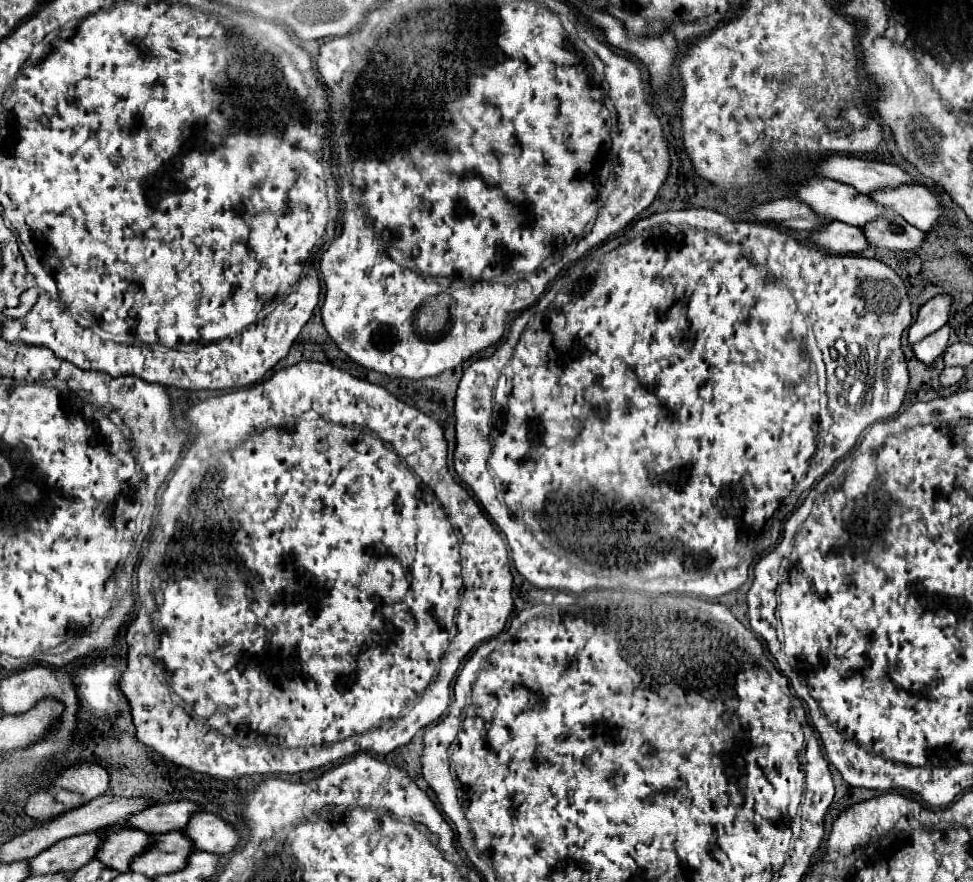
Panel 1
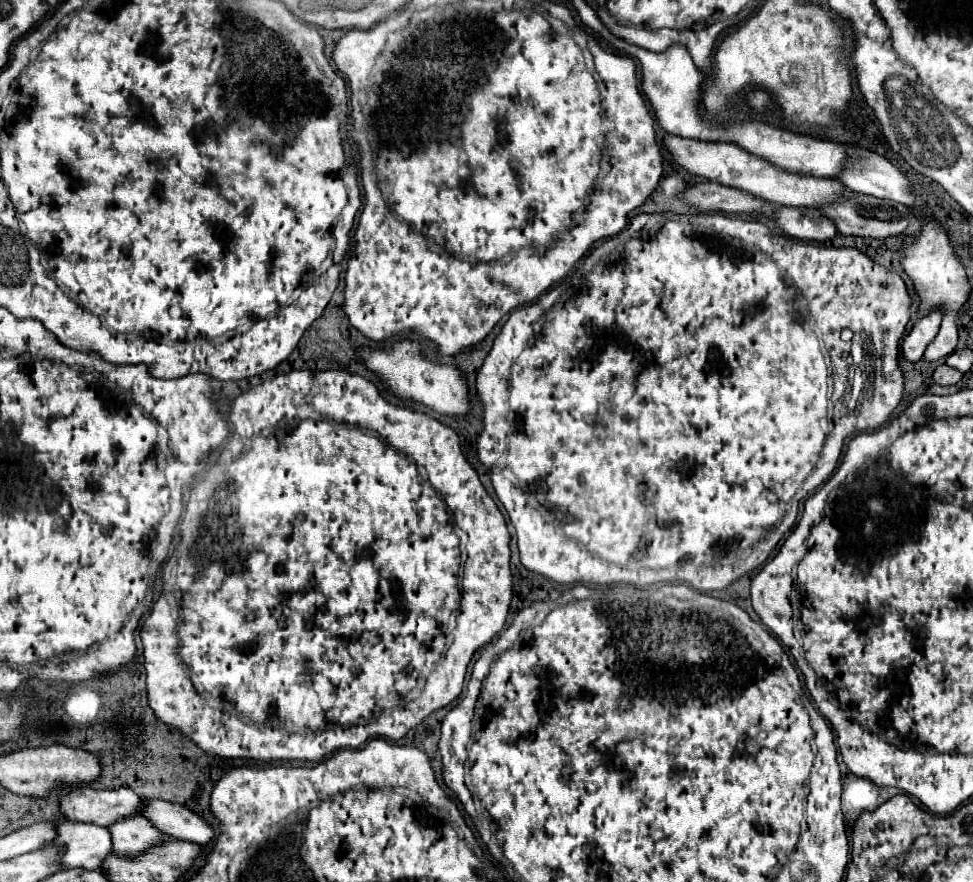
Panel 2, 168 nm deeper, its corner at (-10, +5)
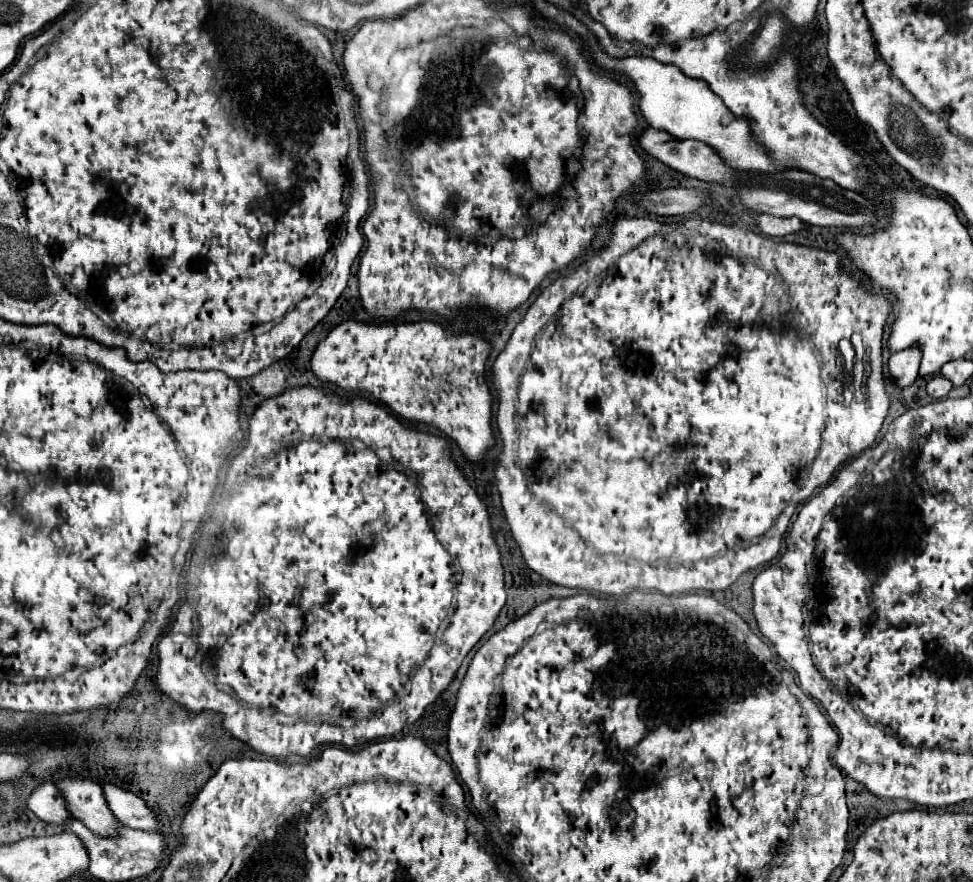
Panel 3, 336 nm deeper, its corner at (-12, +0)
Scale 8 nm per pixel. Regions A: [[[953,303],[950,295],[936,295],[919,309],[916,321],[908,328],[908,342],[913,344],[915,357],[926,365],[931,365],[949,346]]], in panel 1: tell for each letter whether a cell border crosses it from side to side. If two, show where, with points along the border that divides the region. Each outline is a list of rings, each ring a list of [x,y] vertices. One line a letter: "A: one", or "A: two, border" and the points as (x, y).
A: two, border (948, 324), (944, 324), (913, 344)

